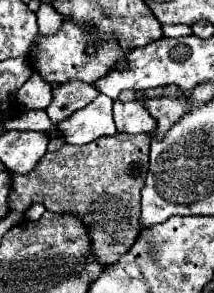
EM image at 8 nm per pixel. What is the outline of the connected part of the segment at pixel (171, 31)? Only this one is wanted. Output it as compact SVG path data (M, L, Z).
M163 26L163 34L167 38L179 38L179 36L189 36L193 30L191 26Z

